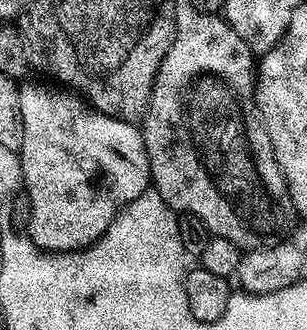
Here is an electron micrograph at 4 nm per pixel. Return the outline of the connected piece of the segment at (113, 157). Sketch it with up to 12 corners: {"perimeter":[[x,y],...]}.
{"perimeter":[[19,89],[17,167],[42,251],[82,251],[151,170],[136,124]]}

